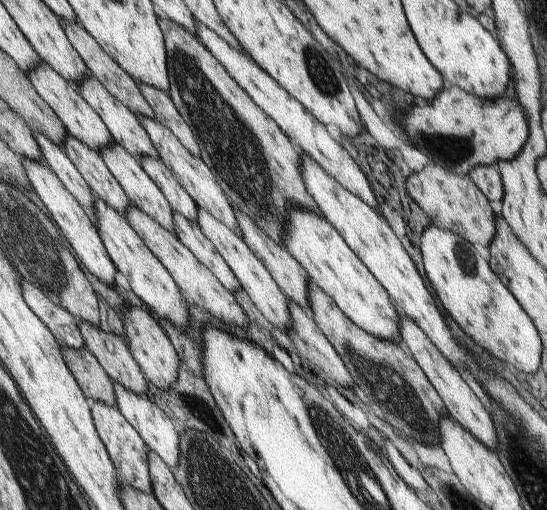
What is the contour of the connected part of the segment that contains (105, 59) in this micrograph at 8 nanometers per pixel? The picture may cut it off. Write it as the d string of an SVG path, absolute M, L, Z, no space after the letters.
M60 18L62 29L65 31L67 38L70 40L72 47L80 54L80 57L84 60L84 63L87 65L87 68L90 71L90 75L94 76L102 85L105 85L106 88L116 97L119 98L125 106L128 106L128 109L133 110L137 115L142 114L146 117L153 118L153 109L148 105L148 102L144 99L142 92L137 86L135 78L131 76L113 58L109 55L106 50L92 37L91 34L87 32L87 29L84 29L84 26L78 21L68 21Z

